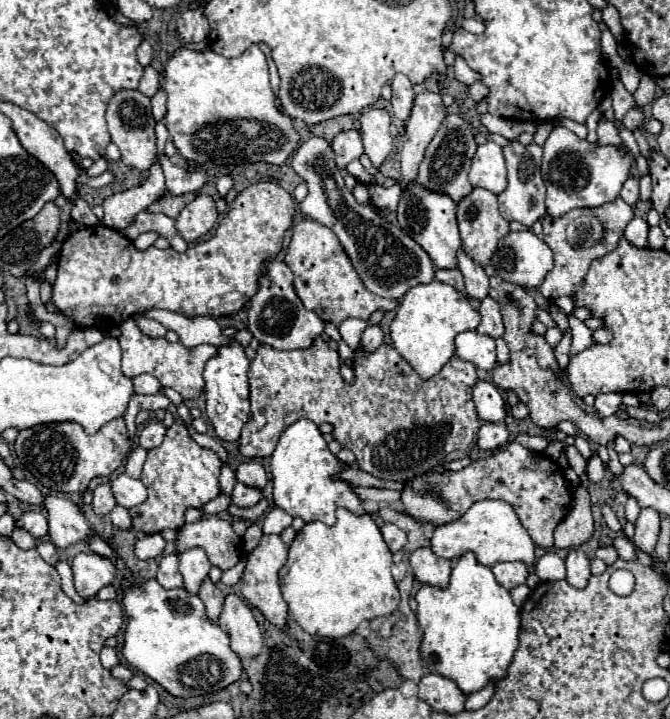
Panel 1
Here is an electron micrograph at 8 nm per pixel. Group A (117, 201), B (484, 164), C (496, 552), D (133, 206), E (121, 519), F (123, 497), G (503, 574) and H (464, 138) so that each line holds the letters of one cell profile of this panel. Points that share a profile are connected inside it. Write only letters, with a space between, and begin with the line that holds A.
A D
B
C
E
F
G
H

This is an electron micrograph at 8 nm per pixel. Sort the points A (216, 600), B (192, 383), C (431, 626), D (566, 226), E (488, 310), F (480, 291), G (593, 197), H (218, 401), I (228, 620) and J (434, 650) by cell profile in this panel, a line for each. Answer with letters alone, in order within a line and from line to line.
A
B
C J
D
E
F
G
H
I

